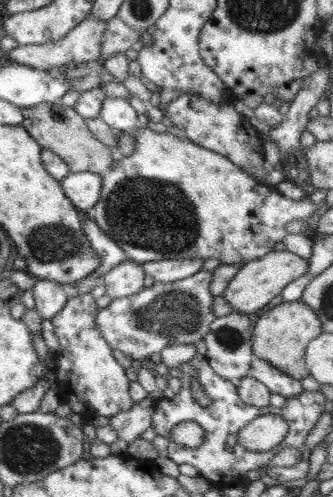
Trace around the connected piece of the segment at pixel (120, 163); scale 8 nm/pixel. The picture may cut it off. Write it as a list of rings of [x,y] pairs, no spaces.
[[[138,126],[133,130],[135,143],[135,150],[129,156],[117,155],[116,163],[112,165],[102,175],[102,189],[100,192],[99,200],[92,206],[93,216],[91,216],[91,210],[89,210],[89,218],[93,218],[97,227],[101,231],[105,232],[113,242],[118,245],[127,253],[130,260],[135,263],[142,264],[145,262],[151,262],[156,260],[173,260],[184,258],[202,258],[207,260],[208,258],[216,258],[220,260],[220,264],[243,264],[249,261],[254,261],[256,258],[261,258],[266,254],[273,251],[274,244],[282,241],[287,235],[286,226],[295,220],[306,220],[314,212],[316,212],[316,205],[311,203],[310,199],[293,200],[283,196],[275,187],[271,187],[265,183],[260,183],[253,176],[247,174],[244,170],[241,170],[238,166],[235,166],[234,162],[231,162],[227,157],[222,154],[217,154],[212,150],[207,150],[195,144],[187,137],[177,137],[169,133],[155,132],[147,127]]]

